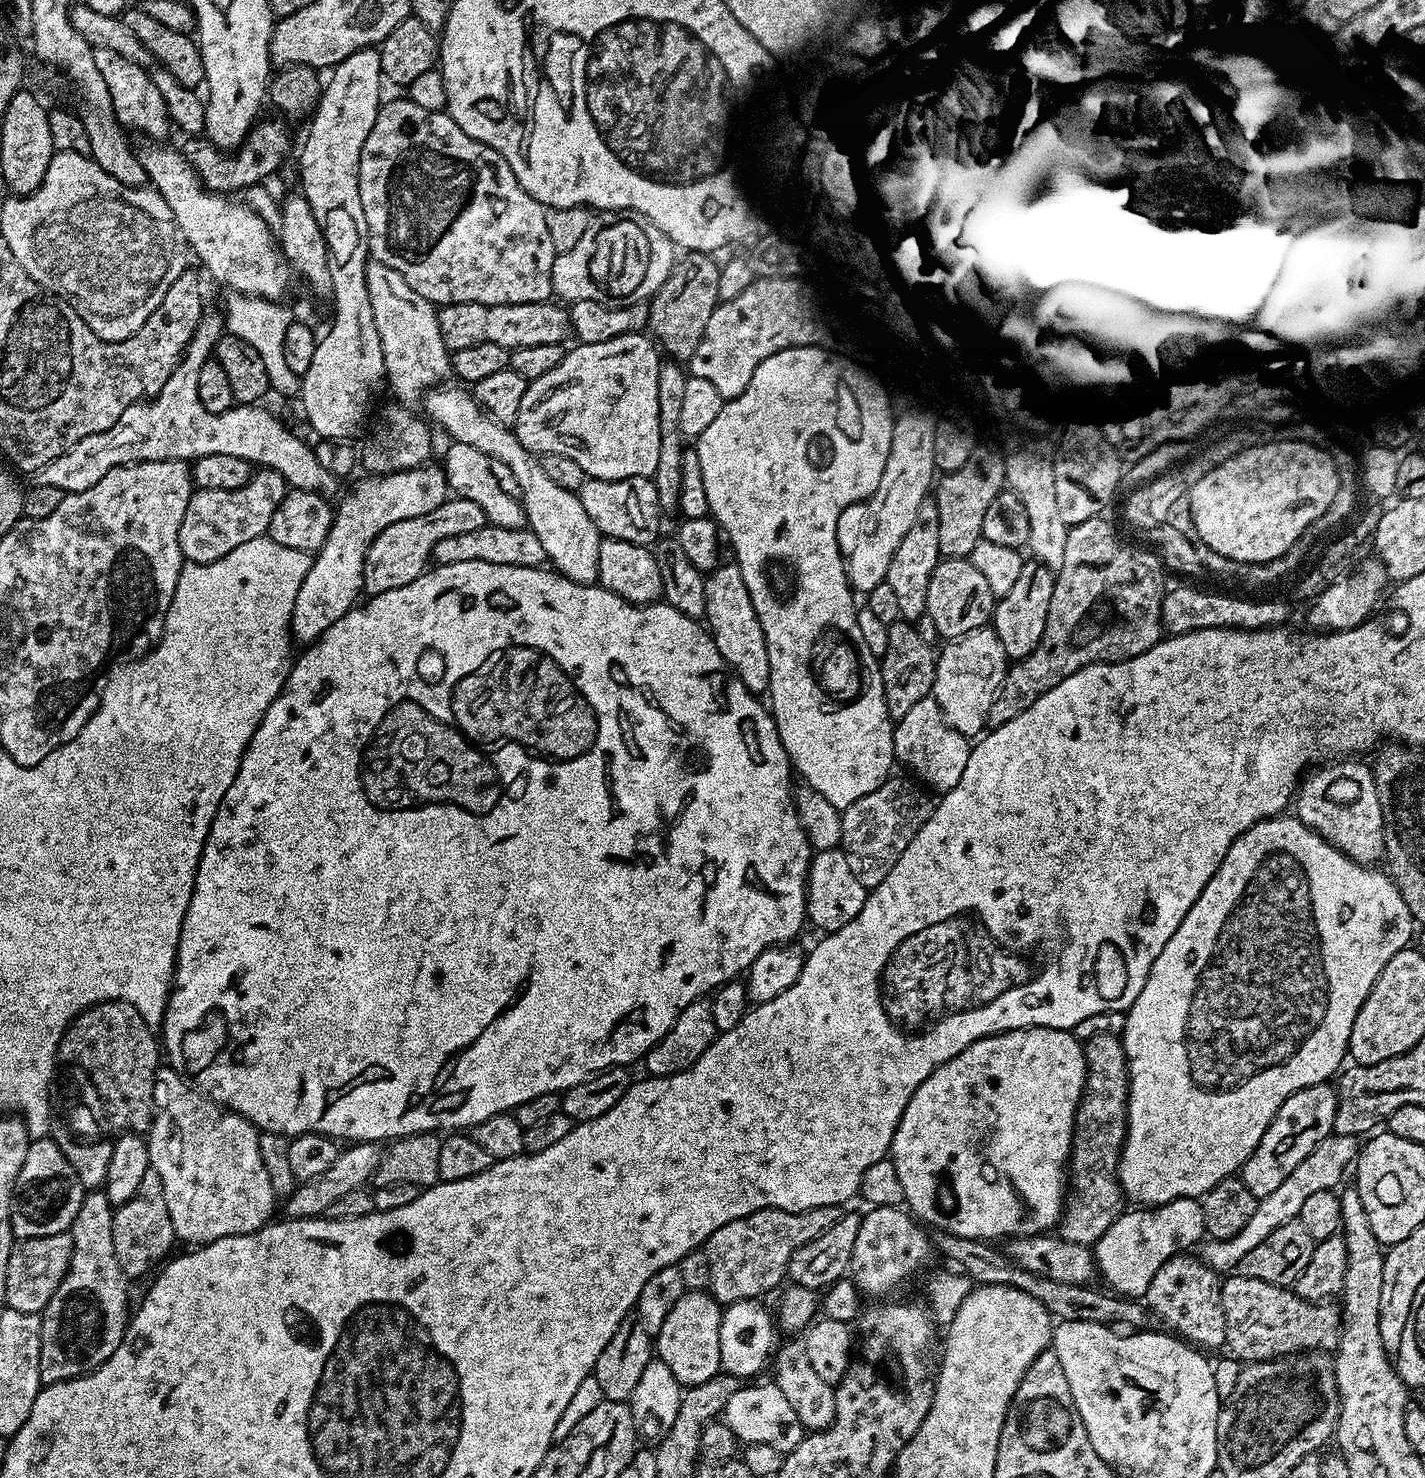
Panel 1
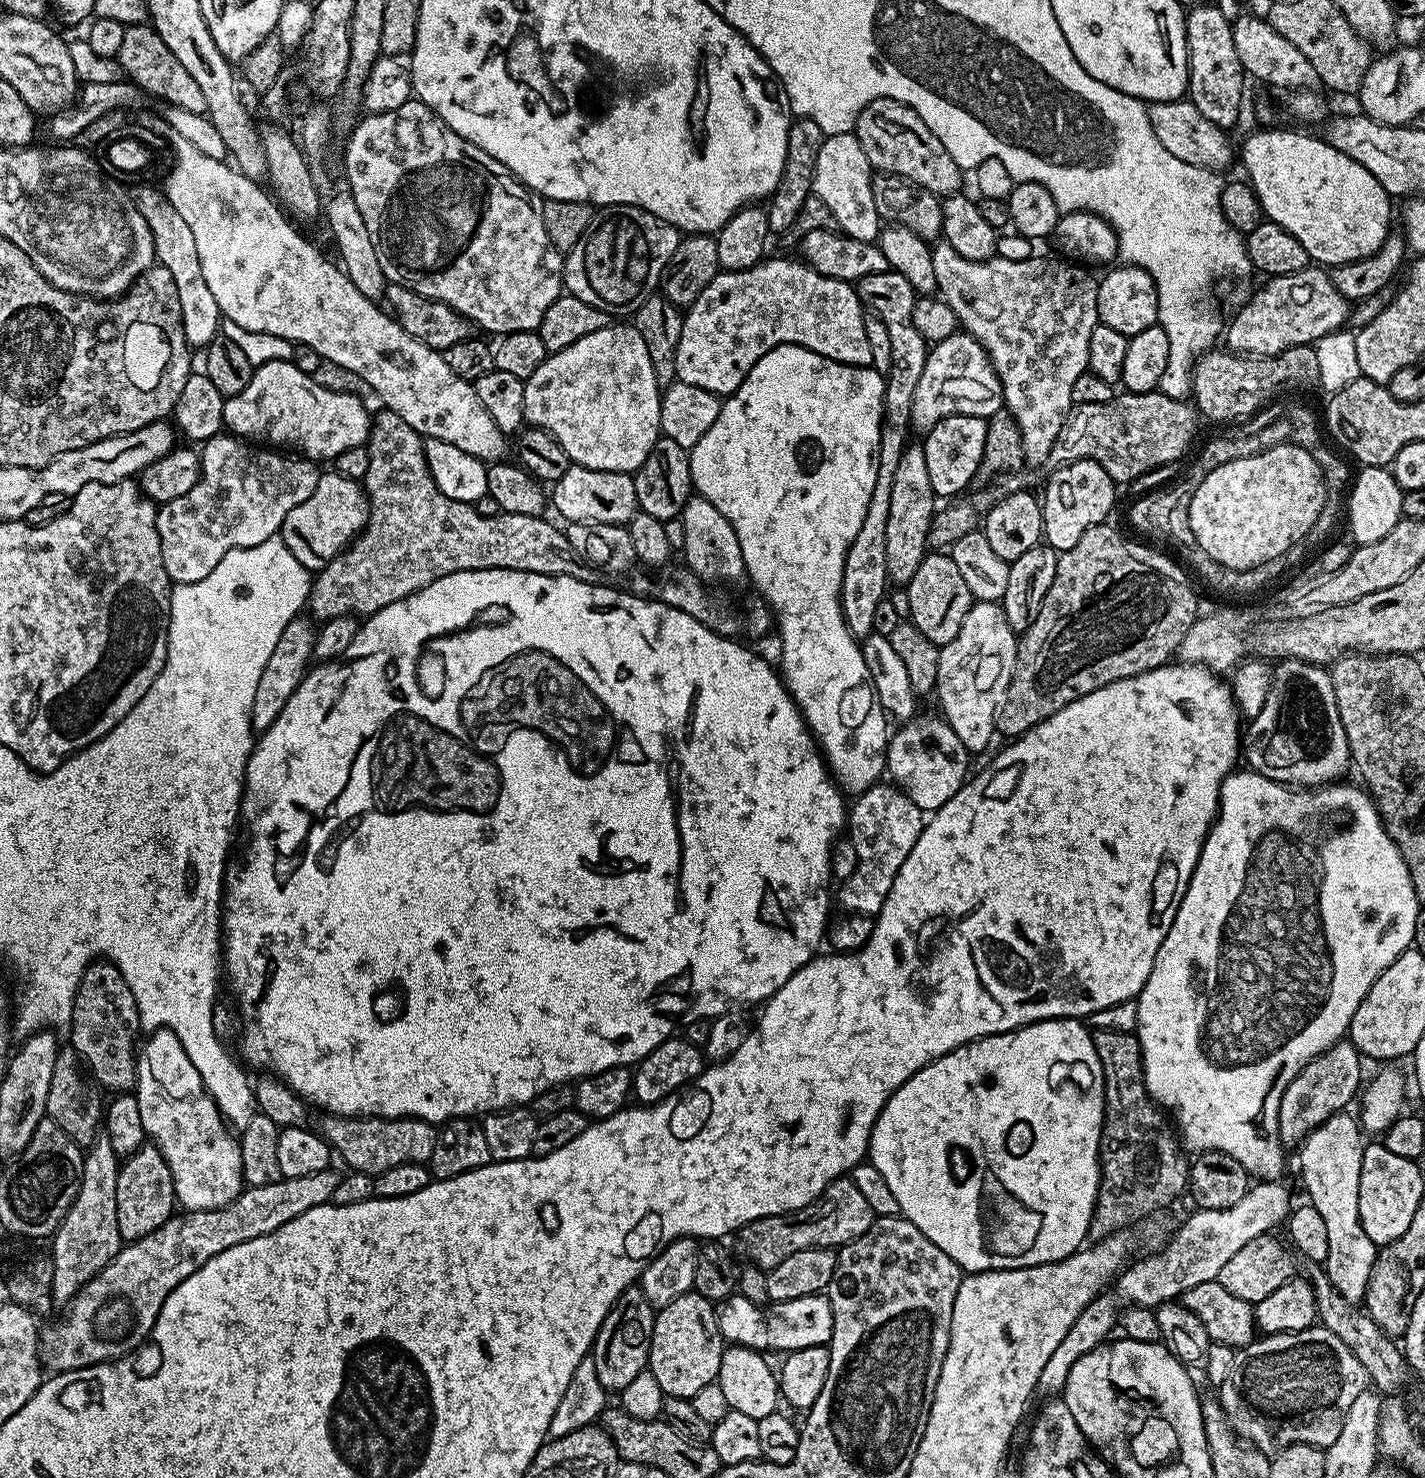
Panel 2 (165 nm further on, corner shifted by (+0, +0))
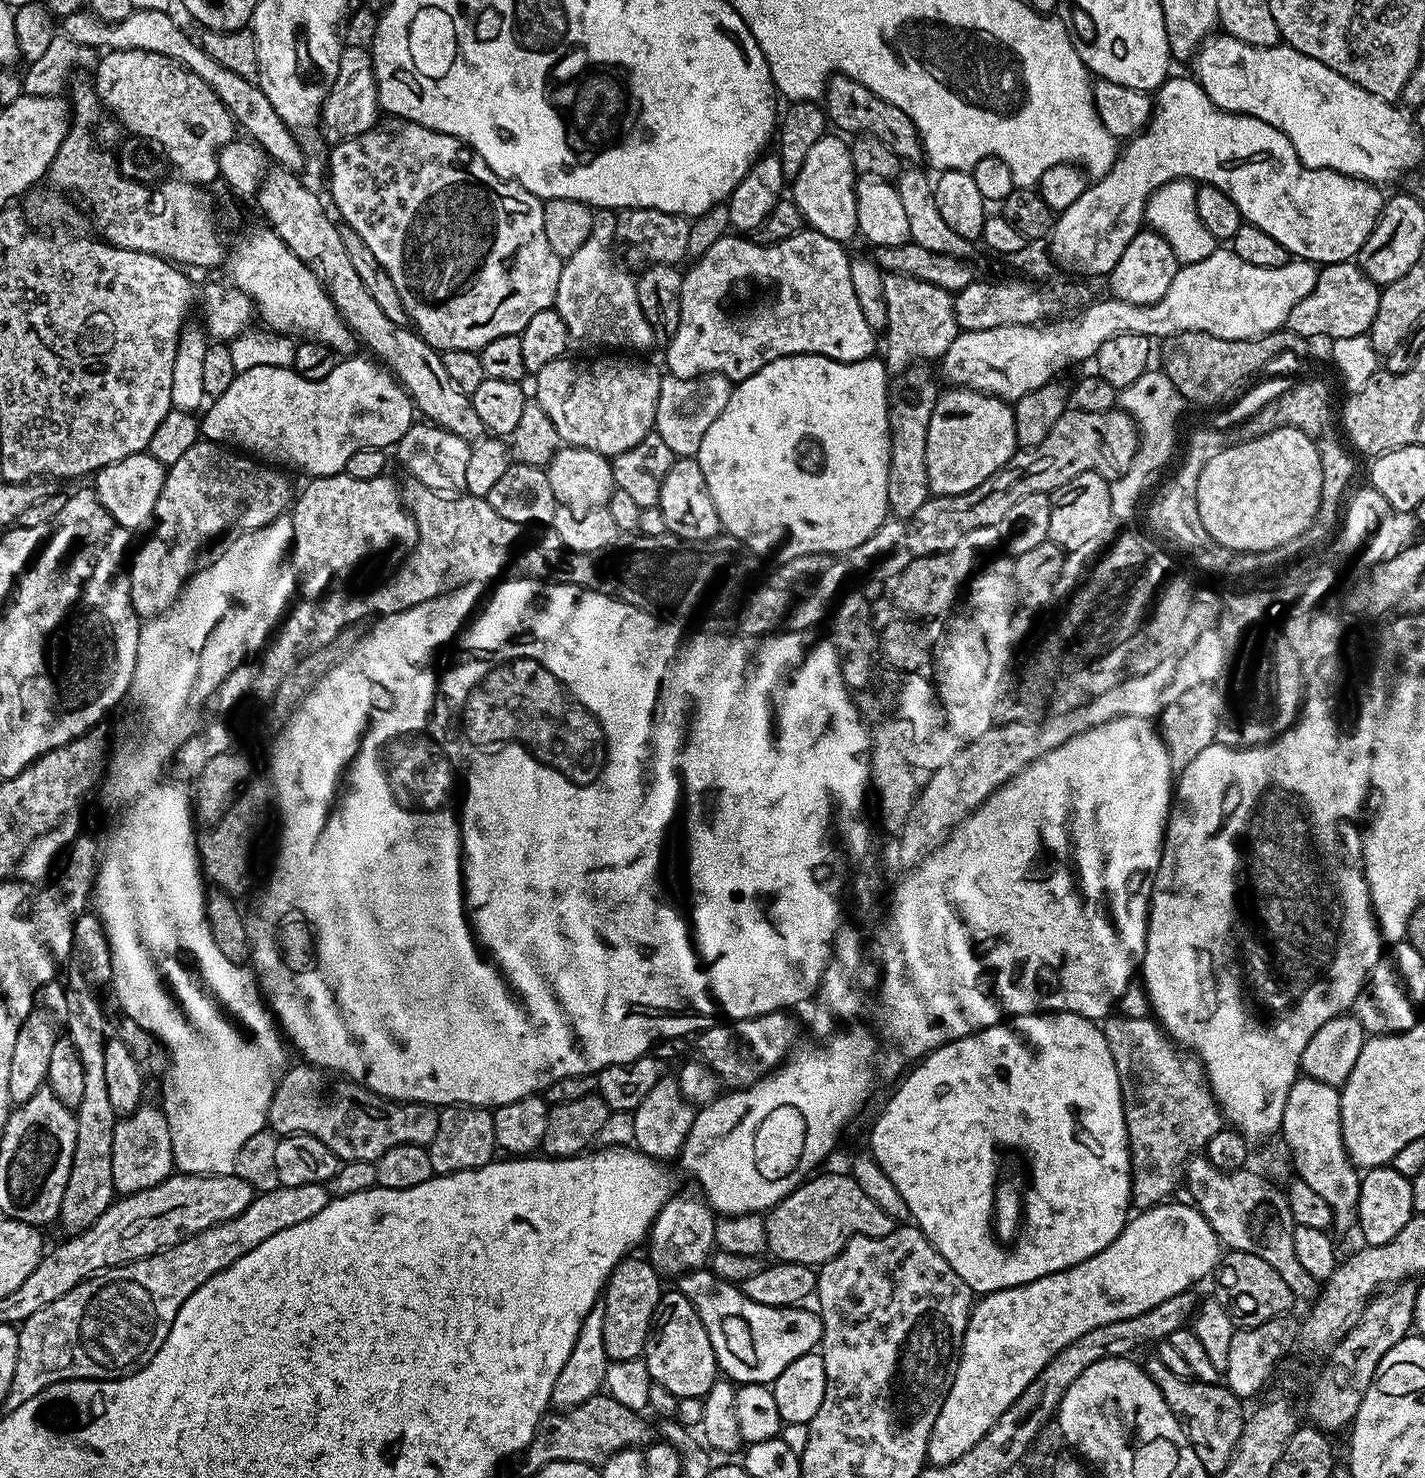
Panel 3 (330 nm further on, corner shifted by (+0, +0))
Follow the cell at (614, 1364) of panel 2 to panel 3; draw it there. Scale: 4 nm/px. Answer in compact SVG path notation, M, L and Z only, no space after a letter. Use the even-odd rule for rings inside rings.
M632 1259L621 1260L602 1289L602 1346L606 1348L609 1361L638 1360L643 1357L652 1315L662 1295L661 1273L647 1259Z

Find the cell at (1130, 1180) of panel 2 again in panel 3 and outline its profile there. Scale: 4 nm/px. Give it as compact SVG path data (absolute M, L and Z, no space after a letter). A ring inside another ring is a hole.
M1112 1014L1103 1021L1102 1031L1106 1038L1106 1046L1110 1046L1110 1058L1114 1058L1114 1070L1118 1074L1118 1086L1120 1087L1120 1096L1124 1100L1124 1122L1125 1134L1128 1140L1128 1162L1132 1167L1132 1192L1130 1200L1137 1209L1143 1210L1151 1208L1152 1205L1158 1204L1169 1199L1168 1196L1175 1190L1176 1184L1181 1183L1184 1165L1189 1156L1193 1155L1197 1150L1203 1149L1210 1138L1214 1138L1214 1134L1218 1134L1220 1129L1225 1127L1226 1121L1223 1113L1220 1111L1220 1105L1212 1096L1212 1089L1206 1083L1206 1077L1201 1064L1197 1057L1191 1052L1180 1047L1159 1023L1152 1018L1126 1018L1119 1014Z

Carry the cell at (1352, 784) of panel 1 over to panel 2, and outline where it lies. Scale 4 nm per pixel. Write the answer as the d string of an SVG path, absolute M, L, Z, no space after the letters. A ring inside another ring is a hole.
M1281 660L1274 676L1272 689L1266 694L1266 702L1257 716L1251 717L1246 728L1247 767L1259 776L1270 778L1279 784L1311 790L1339 781L1350 768L1348 739L1338 714L1338 702L1334 698L1334 682L1331 671L1319 664L1307 664L1305 660Z

